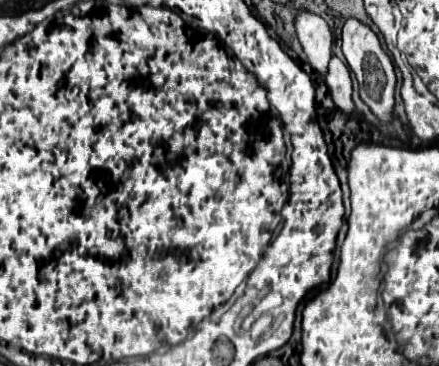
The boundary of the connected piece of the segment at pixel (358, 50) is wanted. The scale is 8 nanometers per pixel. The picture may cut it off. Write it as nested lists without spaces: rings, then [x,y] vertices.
[[[349,18],[343,26],[343,54],[347,58],[349,68],[357,76],[361,100],[371,108],[371,112],[379,118],[381,124],[391,124],[393,110],[395,110],[397,76],[395,76],[395,66],[393,66],[389,54],[381,50],[381,42],[379,42],[377,34],[369,26],[365,26],[363,22]]]

